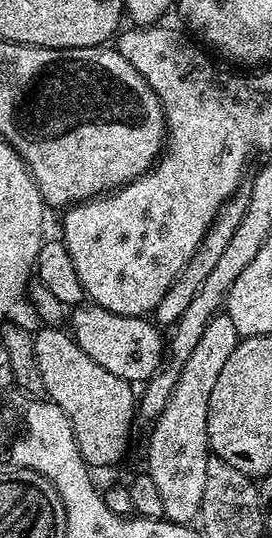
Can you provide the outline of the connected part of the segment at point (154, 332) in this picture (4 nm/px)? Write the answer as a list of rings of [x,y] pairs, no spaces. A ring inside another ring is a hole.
[[[96,303],[77,305],[68,318],[67,329],[82,351],[91,355],[91,359],[95,359],[99,367],[111,371],[111,375],[119,375],[119,379],[130,383],[148,382],[161,368],[167,353],[166,338],[152,320],[115,315],[110,309],[104,309]]]

